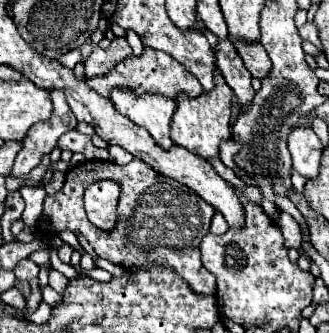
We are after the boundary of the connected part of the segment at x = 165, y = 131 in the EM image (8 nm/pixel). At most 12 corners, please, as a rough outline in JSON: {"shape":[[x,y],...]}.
{"shape":[[114,88],[120,114],[146,128],[164,150],[172,148],[176,100],[132,96]]}

